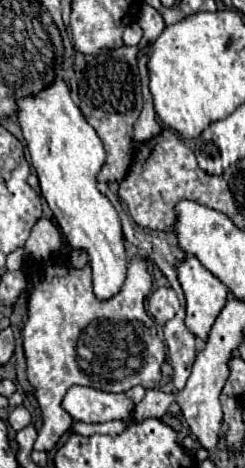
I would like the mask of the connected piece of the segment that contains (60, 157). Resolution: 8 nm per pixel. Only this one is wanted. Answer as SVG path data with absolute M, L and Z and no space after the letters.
M55 77L55 81L39 93L17 99L17 107L17 119L31 153L31 165L37 171L41 193L47 199L57 225L73 249L87 251L93 269L95 295L99 299L113 297L125 281L127 255L119 215L109 199L95 187L95 177L105 163L105 149L99 135L73 103L69 85L61 77Z

